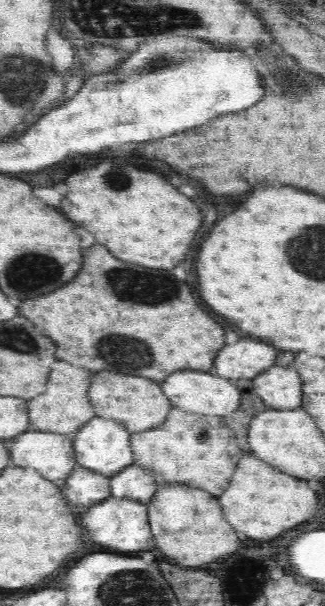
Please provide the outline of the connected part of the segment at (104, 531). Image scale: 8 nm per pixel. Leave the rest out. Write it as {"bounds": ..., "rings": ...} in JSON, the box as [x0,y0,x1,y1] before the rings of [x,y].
{"bounds":[81,496,153,551],"rings":[[[113,496],[96,503],[91,509],[81,511],[81,523],[83,523],[83,531],[87,531],[87,538],[93,539],[95,543],[101,543],[113,551],[145,551],[145,549],[153,549],[151,547],[151,529],[149,529],[149,521],[147,521],[147,507],[143,503],[133,501],[131,499],[117,499]]]}

